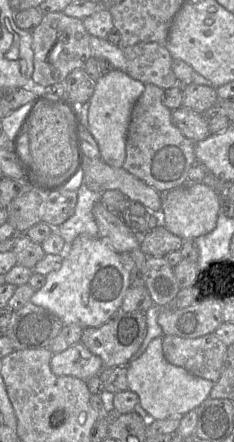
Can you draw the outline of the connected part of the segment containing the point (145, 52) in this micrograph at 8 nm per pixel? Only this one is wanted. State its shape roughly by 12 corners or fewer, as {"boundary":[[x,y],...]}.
{"boundary":[[164,44],[124,48],[126,73],[162,90],[179,84]]}

